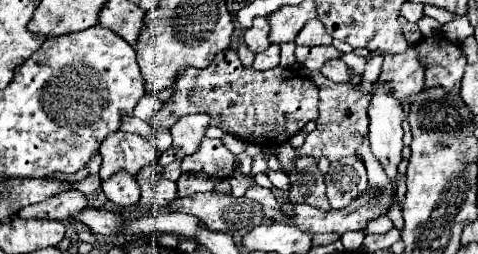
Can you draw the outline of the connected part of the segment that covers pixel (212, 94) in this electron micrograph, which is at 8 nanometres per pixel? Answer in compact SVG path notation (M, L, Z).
M233 49L221 51L205 69L187 69L175 81L171 101L163 103L153 117L159 127L173 127L181 117L207 113L211 125L259 147L277 147L297 135L309 121L317 119L317 85L305 77L297 77L295 69L275 67L271 71L255 71L243 67Z

